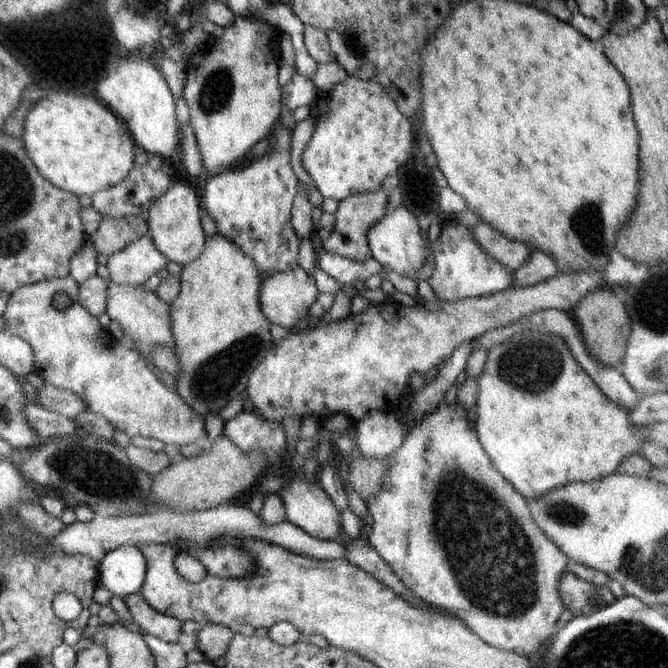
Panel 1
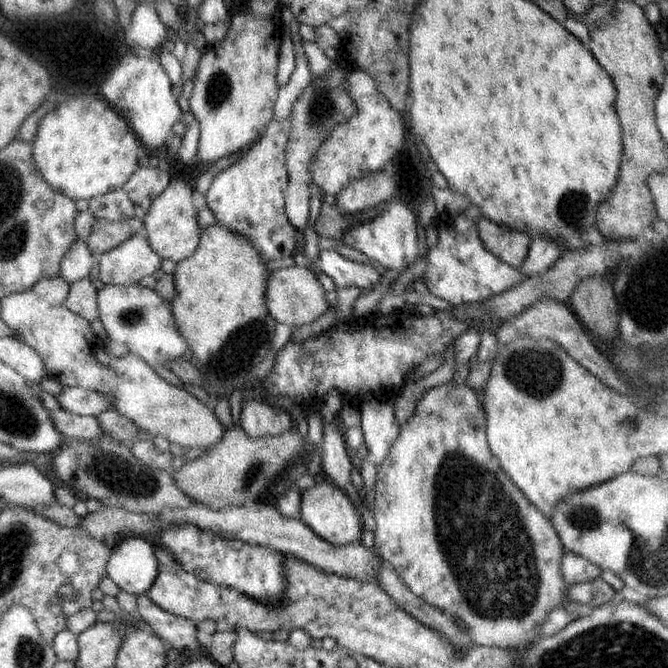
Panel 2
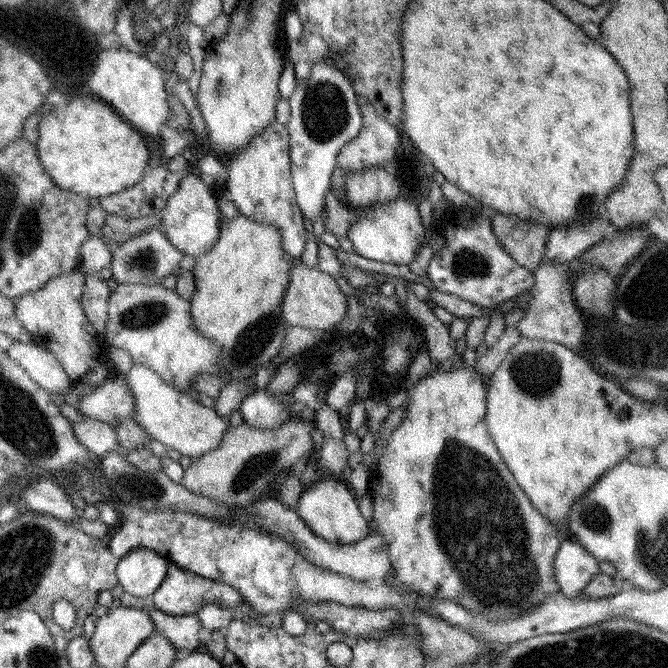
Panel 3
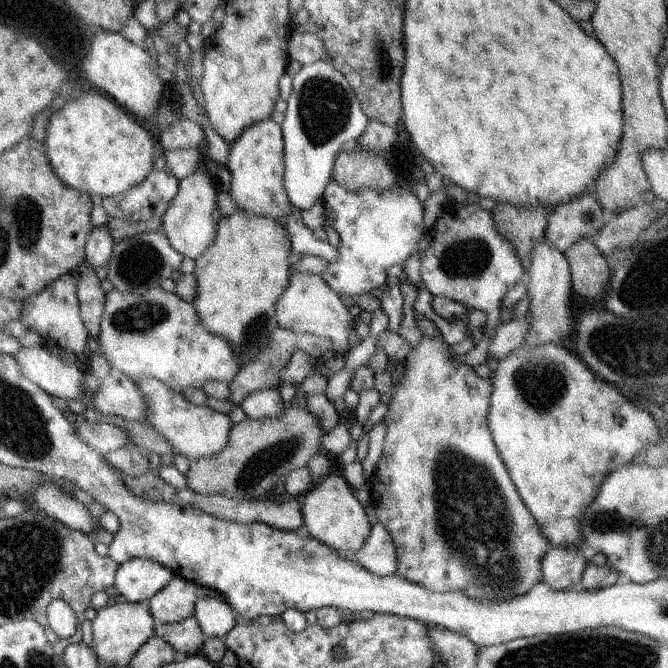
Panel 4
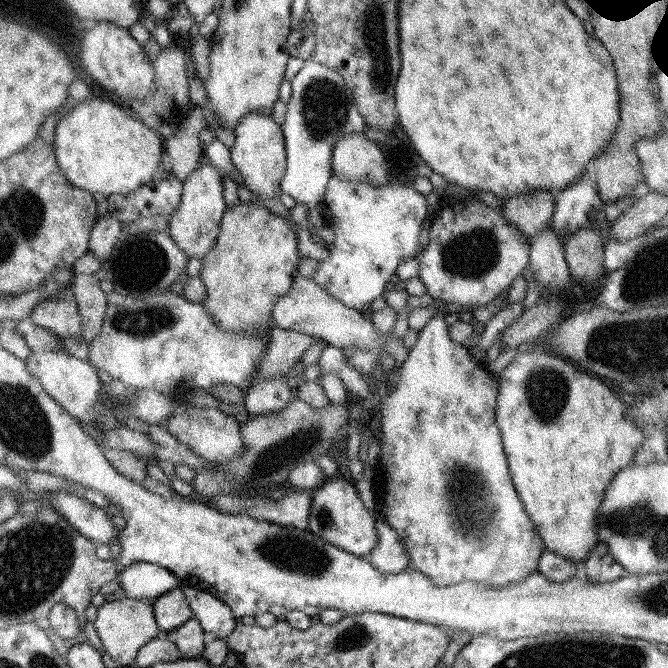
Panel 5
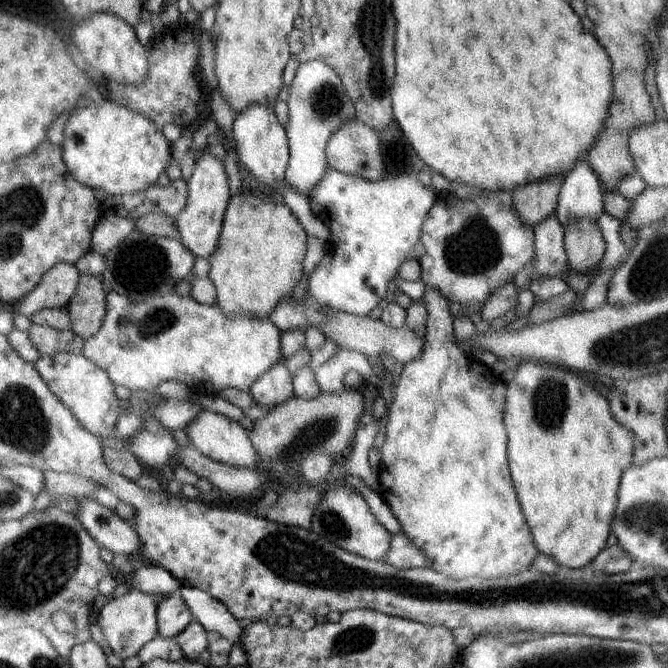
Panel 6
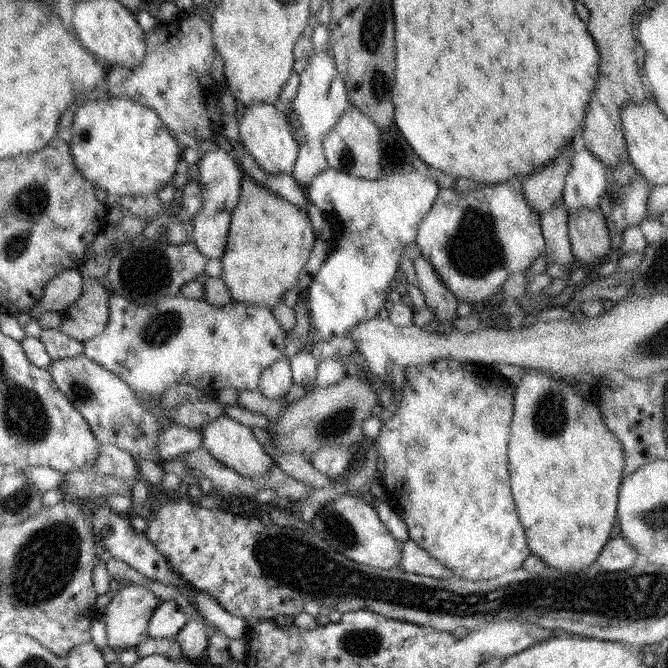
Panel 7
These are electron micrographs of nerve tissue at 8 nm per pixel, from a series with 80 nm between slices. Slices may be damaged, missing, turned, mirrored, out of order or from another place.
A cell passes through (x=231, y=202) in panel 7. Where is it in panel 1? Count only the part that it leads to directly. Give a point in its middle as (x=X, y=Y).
(x=175, y=226)

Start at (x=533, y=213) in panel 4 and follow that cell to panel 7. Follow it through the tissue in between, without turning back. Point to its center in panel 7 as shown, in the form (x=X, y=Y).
(x=543, y=189)

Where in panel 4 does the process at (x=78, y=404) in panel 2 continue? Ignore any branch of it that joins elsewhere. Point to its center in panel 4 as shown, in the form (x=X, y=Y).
(x=119, y=396)

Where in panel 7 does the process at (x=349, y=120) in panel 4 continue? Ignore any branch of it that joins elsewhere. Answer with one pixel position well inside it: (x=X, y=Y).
(x=322, y=100)

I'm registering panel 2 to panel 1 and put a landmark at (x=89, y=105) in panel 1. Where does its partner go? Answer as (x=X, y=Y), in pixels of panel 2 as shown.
(x=96, y=110)

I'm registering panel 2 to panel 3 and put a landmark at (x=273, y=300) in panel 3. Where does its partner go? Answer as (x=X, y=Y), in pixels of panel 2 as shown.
(x=261, y=302)

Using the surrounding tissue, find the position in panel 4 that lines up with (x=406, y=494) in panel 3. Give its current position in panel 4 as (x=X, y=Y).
(x=401, y=497)

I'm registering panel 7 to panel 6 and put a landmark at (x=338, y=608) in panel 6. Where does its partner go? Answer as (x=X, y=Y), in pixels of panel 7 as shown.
(x=336, y=609)

